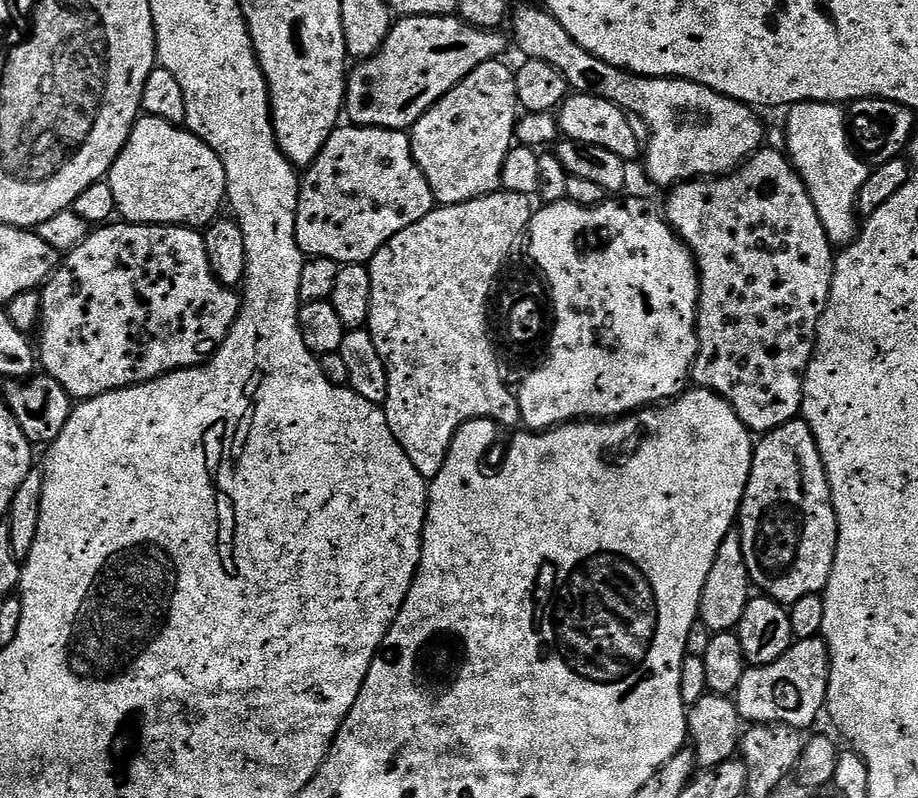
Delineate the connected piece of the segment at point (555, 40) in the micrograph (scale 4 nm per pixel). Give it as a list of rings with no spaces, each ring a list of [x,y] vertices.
[[[522,5],[511,13],[511,24],[510,36],[515,47],[516,44],[520,47],[521,57],[554,66],[573,93],[606,98],[633,117],[644,119],[652,137],[646,140],[642,161],[654,183],[675,186],[685,180],[723,176],[735,172],[748,157],[761,151],[764,124],[749,105],[692,80],[636,76],[625,68],[610,66],[610,62],[602,62],[602,58],[594,58],[594,54],[582,50],[543,6]]]

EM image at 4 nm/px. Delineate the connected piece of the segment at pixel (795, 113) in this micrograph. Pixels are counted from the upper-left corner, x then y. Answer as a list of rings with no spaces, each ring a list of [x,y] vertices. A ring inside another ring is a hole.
[[[811,100],[793,104],[787,112],[788,121],[784,124],[784,140],[788,143],[786,155],[802,178],[810,194],[810,202],[814,202],[814,210],[818,210],[826,238],[834,246],[847,246],[858,235],[856,203],[870,168],[854,151],[845,109],[838,104]]]

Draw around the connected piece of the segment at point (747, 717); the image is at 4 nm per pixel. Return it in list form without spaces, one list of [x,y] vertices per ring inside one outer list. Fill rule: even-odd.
[[[823,639],[796,640],[782,658],[769,664],[745,667],[742,682],[734,693],[741,721],[754,724],[788,724],[808,730],[825,711],[828,703],[828,645]]]

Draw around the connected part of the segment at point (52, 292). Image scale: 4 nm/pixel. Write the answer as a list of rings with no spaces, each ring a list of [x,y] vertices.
[[[108,222],[89,231],[87,238],[59,261],[56,271],[48,277],[48,283],[43,285],[40,292],[38,360],[43,371],[54,377],[76,402],[98,398],[98,394],[106,394],[110,390],[150,382],[159,376],[177,372],[180,368],[193,368],[199,364],[205,364],[220,349],[226,334],[230,334],[230,326],[234,326],[240,313],[241,297],[233,289],[220,283],[220,279],[214,274],[210,266],[210,258],[206,258],[206,242],[197,229],[179,224],[114,223]]]

